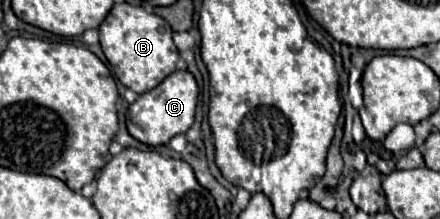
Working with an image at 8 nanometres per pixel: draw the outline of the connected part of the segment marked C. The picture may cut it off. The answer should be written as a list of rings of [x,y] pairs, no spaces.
[[[175,71],[165,81],[161,81],[155,89],[139,95],[137,101],[129,105],[127,129],[137,141],[145,145],[151,145],[151,147],[167,145],[171,137],[179,133],[187,133],[187,129],[193,125],[197,97],[199,97],[199,87],[195,77],[189,71]]]

